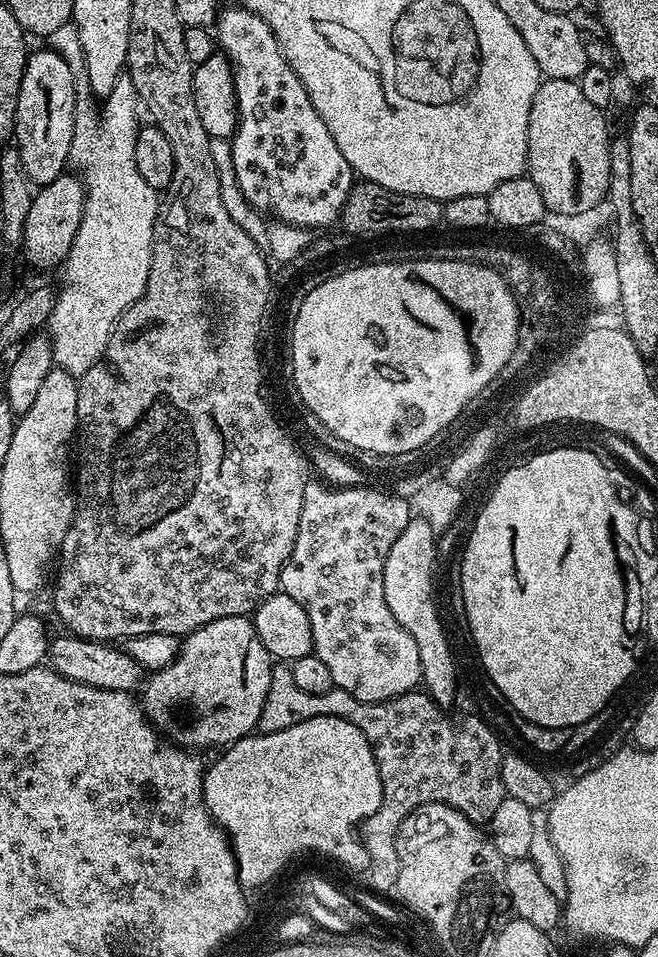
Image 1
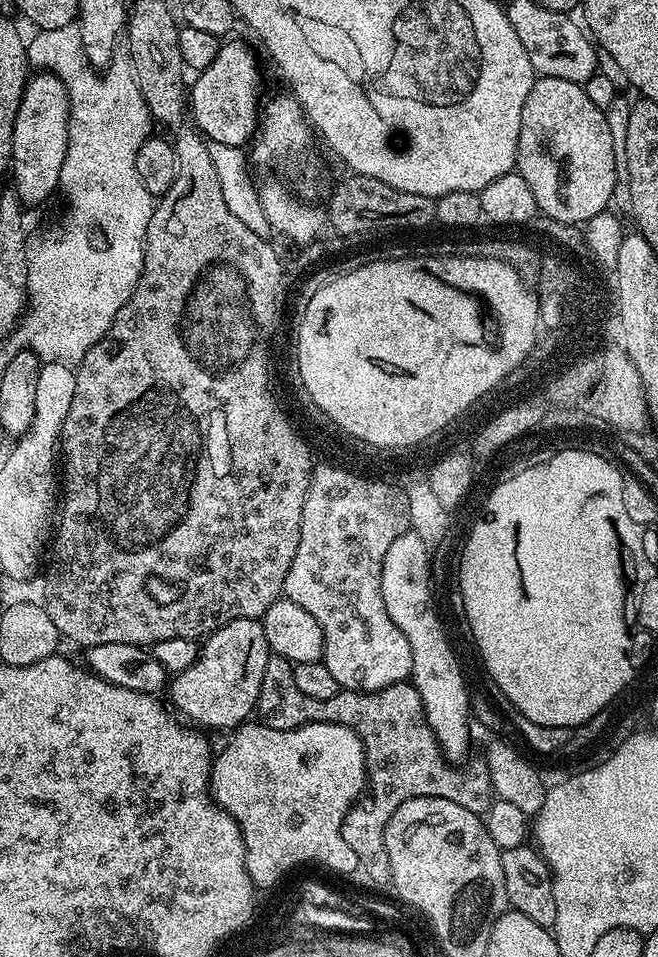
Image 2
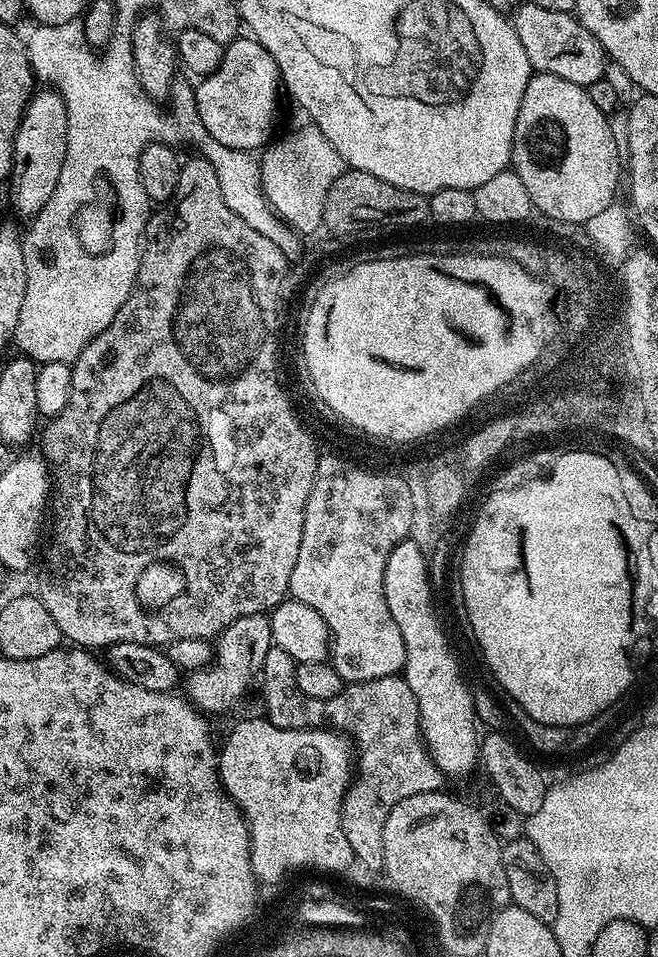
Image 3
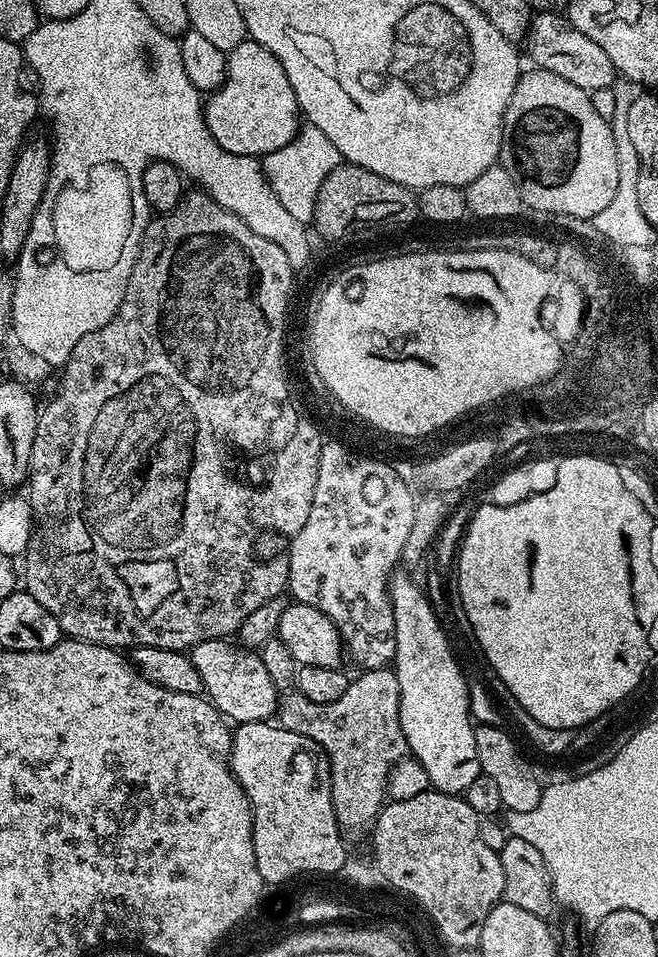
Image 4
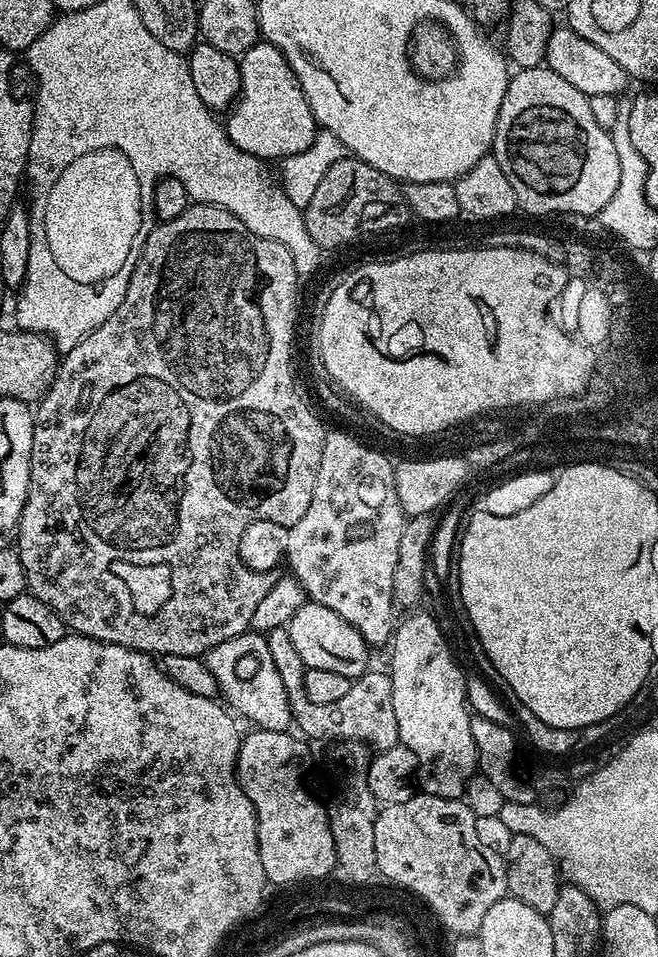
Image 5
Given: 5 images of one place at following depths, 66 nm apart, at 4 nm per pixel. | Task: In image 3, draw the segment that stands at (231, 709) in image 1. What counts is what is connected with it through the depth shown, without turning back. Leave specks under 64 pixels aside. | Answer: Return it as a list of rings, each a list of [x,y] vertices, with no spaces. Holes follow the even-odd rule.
[[[259,612],[238,618],[238,622],[234,622],[225,632],[220,633],[215,641],[214,663],[187,677],[187,699],[205,714],[226,711],[243,694],[251,678],[253,681],[259,673],[262,658],[266,658],[266,650],[273,646],[271,615]]]

